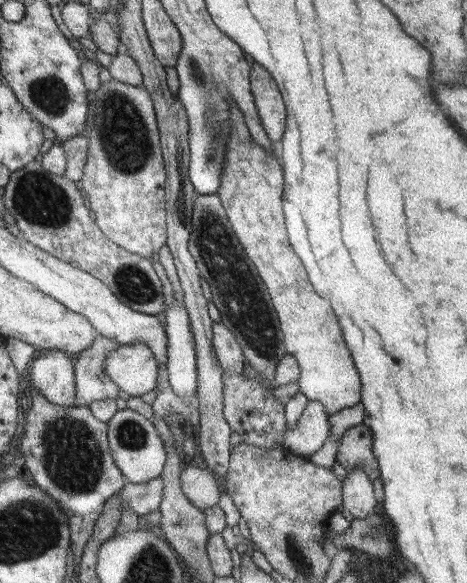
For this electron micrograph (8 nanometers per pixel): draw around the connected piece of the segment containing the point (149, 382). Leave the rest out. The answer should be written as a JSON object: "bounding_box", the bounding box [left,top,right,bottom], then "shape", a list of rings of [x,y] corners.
{"bounding_box":[103,340,157,397],"shape":[[[139,340],[120,345],[105,358],[103,371],[127,397],[152,391],[157,381],[157,363],[152,351]]]}

